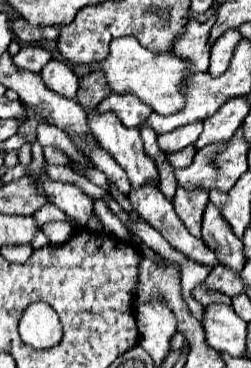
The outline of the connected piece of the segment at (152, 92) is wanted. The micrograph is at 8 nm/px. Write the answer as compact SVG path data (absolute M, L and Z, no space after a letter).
M122 37L114 39L110 43L110 53L104 61L92 65L92 71L102 71L106 77L106 85L112 93L136 95L142 103L146 103L150 109L154 109L160 115L170 115L182 109L184 97L180 93L182 81L186 79L186 69L190 65L176 57L174 53L152 53L148 49L142 49L142 45L134 37Z

